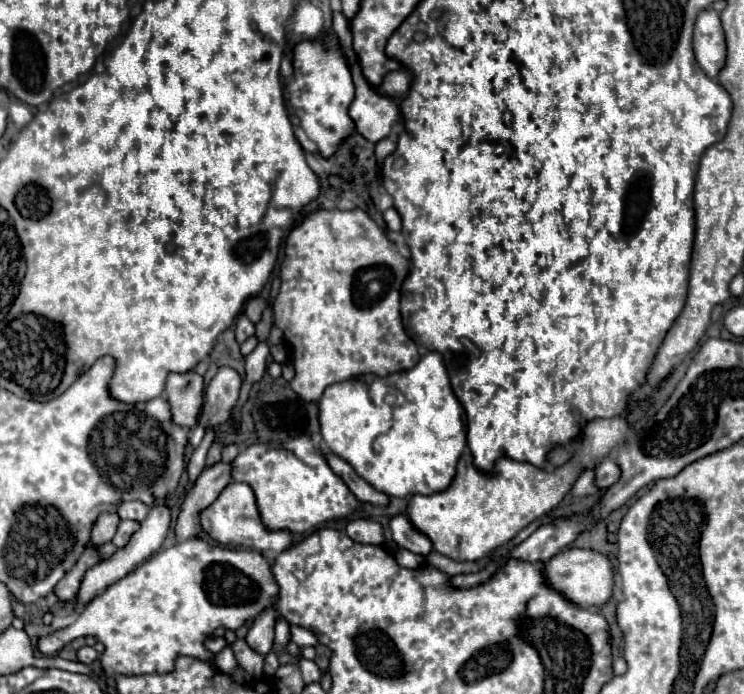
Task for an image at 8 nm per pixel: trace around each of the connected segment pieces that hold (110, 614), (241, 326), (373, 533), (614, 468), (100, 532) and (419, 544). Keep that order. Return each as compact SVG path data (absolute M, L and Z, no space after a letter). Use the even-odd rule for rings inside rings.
M193 538L153 554L125 578L109 586L103 594L95 596L71 626L41 638L37 648L41 654L55 654L73 638L95 636L105 646L105 652L99 656L105 676L131 676L155 672L167 674L171 672L171 668L175 668L177 656L195 656L200 660L211 660L213 654L204 646L205 640L219 626L237 630L247 618L257 616L261 610L269 608L273 602L273 588L277 588L277 582L269 572L267 558L263 558L259 552L227 550Z
M241 314L239 320L237 320L237 328L235 328L235 334L237 334L237 342L243 344L247 338L251 338L255 334L255 324L245 316Z
M365 518L349 520L345 526L345 532L355 542L361 542L361 544L383 544L385 542L383 528L373 520L365 520Z
M609 456L603 458L603 462L599 462L597 468L595 468L595 484L601 490L607 490L615 482L619 482L619 476L621 476L619 464L613 458L609 458Z
M101 514L91 530L91 544L93 546L101 546L105 542L111 542L111 538L117 532L119 526L119 516L117 514Z
M393 516L391 522L391 538L405 550L409 552L415 552L415 554L421 554L421 556L427 556L431 552L431 542L427 536L423 536L421 532L417 532L411 522L405 518L405 516Z

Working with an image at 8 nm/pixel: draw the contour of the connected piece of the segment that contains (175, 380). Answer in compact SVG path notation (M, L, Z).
M193 370L185 374L169 374L165 392L175 424L193 428L203 404L203 376Z

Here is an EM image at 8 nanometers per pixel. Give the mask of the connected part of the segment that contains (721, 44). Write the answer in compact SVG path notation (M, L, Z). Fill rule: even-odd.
M711 8L699 12L693 32L693 50L699 68L713 80L725 64L725 36L719 14Z

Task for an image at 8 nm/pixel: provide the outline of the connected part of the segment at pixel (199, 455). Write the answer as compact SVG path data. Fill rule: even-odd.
M209 430L209 432L205 434L203 442L195 448L193 456L189 458L187 474L189 474L189 482L191 482L191 484L195 484L195 480L197 480L199 474L203 472L203 468L205 468L205 454L207 454L207 450L209 450L209 446L211 446L213 440L215 440L215 434L213 434L213 430Z

